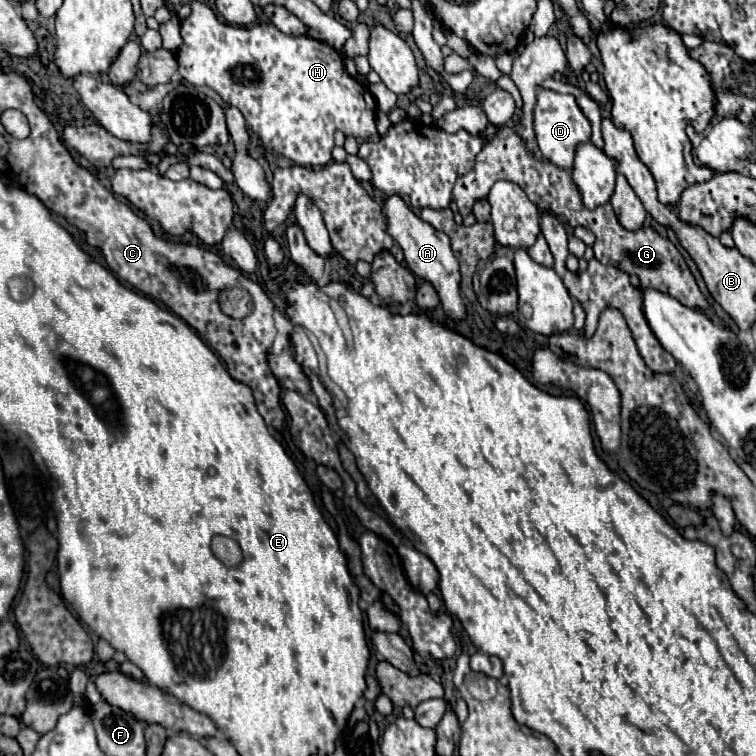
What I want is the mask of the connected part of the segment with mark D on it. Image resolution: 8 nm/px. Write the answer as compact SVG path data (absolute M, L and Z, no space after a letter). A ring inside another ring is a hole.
M539 89L537 93L537 103L535 103L535 137L537 137L537 147L539 151L557 167L561 169L571 169L573 167L573 157L575 157L575 147L579 143L589 141L591 137L591 125L579 105L575 103L575 97L563 95L551 89Z

